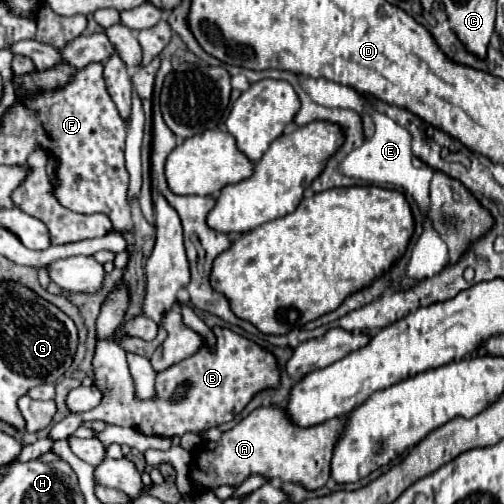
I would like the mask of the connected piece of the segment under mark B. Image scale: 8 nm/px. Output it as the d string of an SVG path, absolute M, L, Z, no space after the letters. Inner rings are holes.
M213 327L211 331L215 333L213 349L207 345L203 337L203 345L199 347L197 353L171 365L169 369L157 375L157 399L153 401L139 401L135 397L135 385L133 379L127 377L127 363L123 359L123 349L109 339L97 341L93 355L93 379L95 379L93 385L103 393L101 403L87 413L69 413L65 419L61 419L51 427L47 437L53 441L65 439L67 435L75 433L79 425L95 419L119 427L131 427L143 435L159 435L159 437L181 437L187 431L201 433L205 429L233 421L233 417L245 409L245 405L253 399L257 391L279 385L279 367L269 351L233 333L231 329ZM183 381L191 381L191 389L187 397L179 403L171 403L169 401L171 393Z

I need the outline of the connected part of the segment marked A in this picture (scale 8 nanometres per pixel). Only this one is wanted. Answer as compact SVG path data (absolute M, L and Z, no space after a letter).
M259 407L241 419L233 429L223 431L219 443L205 443L193 451L189 467L189 481L193 491L213 491L221 485L237 487L251 475L263 475L265 479L279 477L291 481L307 491L321 489L331 475L331 455L339 439L345 419L337 417L315 427L297 427L289 421L281 407Z

